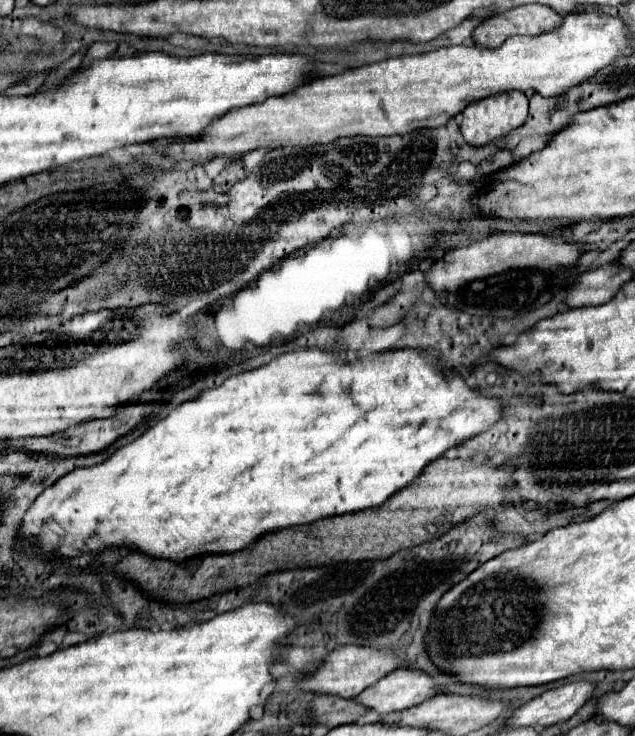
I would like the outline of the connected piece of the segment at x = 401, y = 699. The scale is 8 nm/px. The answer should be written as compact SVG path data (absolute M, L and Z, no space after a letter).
M398 668L376 684L368 686L354 700L358 700L368 710L376 710L380 716L384 716L416 706L422 700L432 698L434 692L436 690L432 684L432 676L412 668Z

